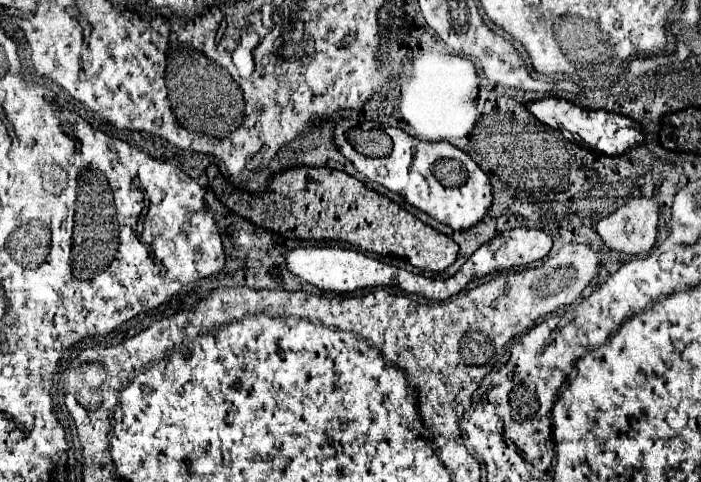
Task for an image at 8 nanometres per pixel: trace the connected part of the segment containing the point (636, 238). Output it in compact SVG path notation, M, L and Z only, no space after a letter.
M632 198L628 204L618 208L614 214L602 218L596 226L600 238L604 244L612 250L618 250L622 254L648 254L650 248L656 244L658 238L658 216L660 216L660 206L652 198Z

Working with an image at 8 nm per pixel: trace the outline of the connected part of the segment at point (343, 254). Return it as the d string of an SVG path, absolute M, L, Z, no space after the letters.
M296 248L286 254L286 264L288 270L292 270L296 276L306 280L308 284L334 292L334 294L348 294L354 290L364 290L364 288L394 288L398 286L398 270L394 266L382 264L380 260L368 258L362 252L356 250L346 250L346 248Z

